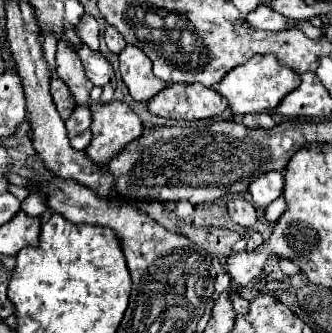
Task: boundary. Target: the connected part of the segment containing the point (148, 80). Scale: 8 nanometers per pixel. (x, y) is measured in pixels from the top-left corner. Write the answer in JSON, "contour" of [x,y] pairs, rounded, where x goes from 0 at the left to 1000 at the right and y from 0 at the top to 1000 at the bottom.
{"contour":[[[383,135],[370,159],[358,165],[358,213],[364,237],[383,255],[395,291],[407,303],[449,303],[461,279],[479,279],[491,261],[491,243],[479,243],[455,213],[455,183],[443,183],[443,165],[431,153],[407,147],[401,135]]]}

